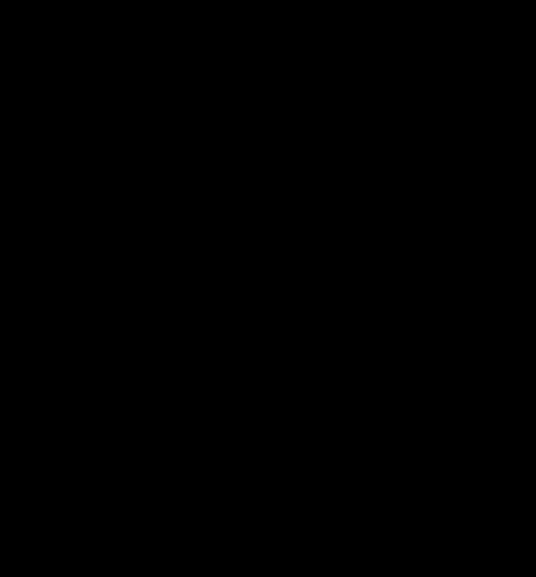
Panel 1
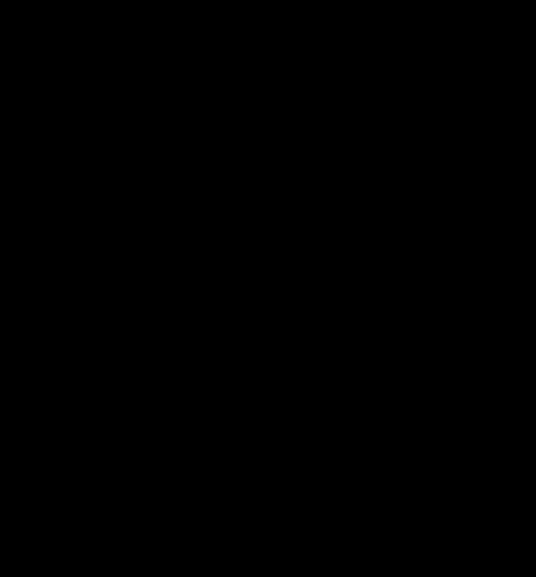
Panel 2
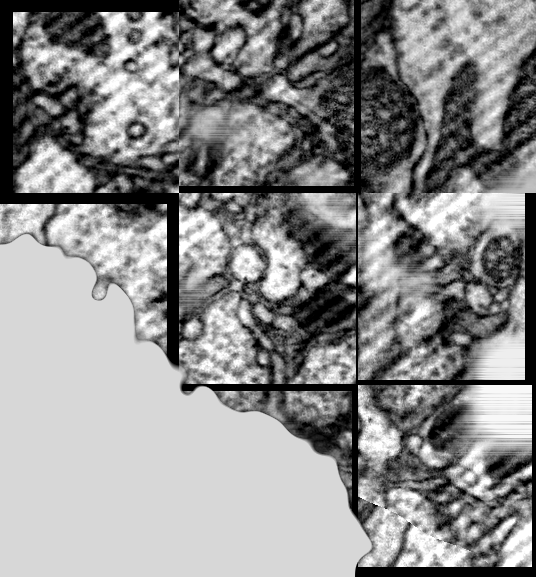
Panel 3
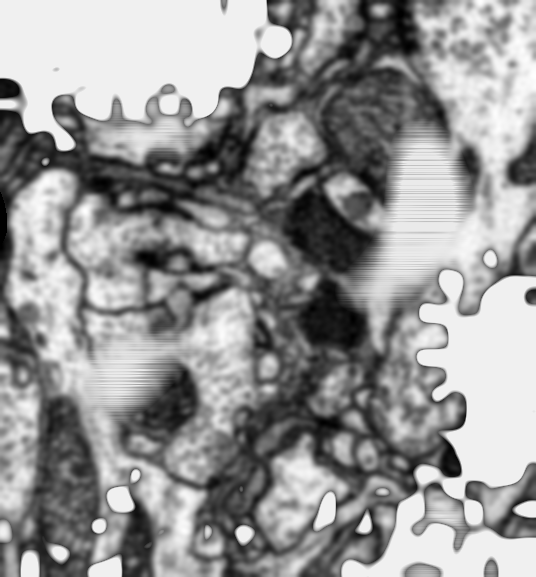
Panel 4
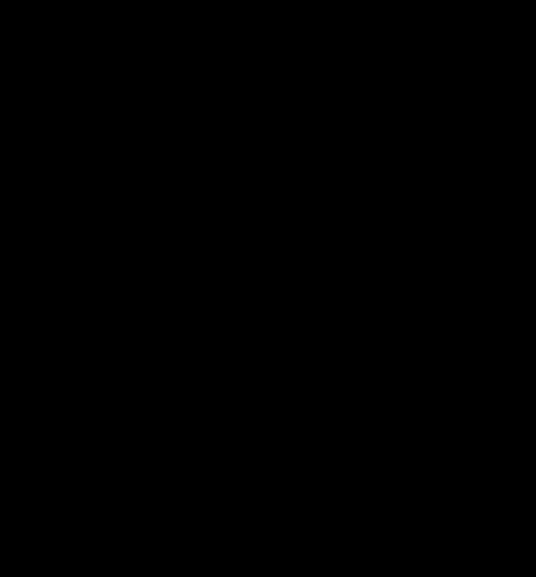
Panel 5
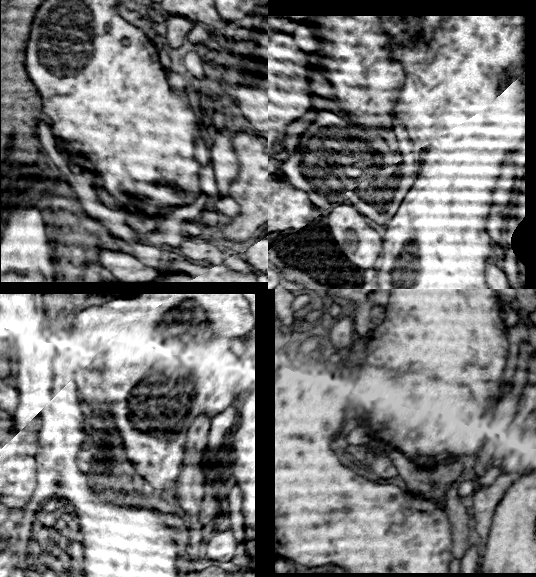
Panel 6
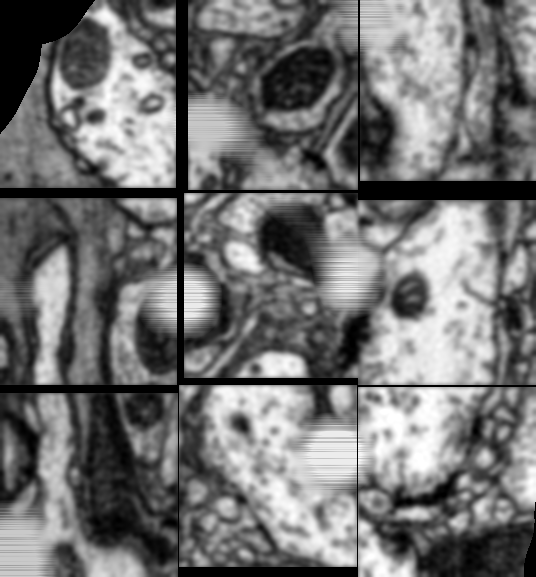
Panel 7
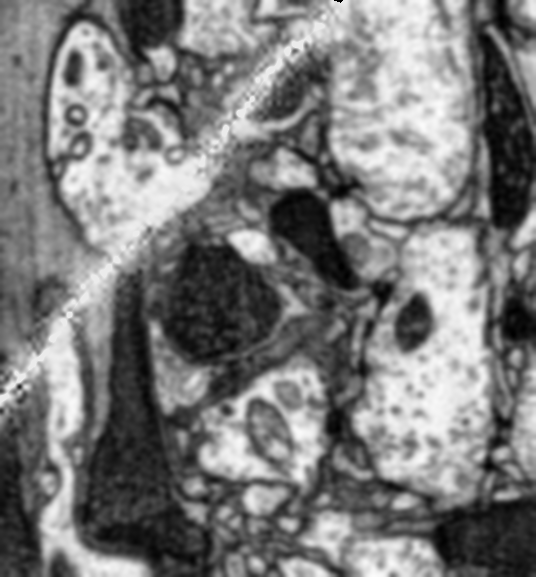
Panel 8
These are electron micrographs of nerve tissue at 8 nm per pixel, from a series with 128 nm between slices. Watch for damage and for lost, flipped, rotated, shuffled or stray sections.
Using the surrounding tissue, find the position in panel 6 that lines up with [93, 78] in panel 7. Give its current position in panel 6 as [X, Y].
[77, 63]

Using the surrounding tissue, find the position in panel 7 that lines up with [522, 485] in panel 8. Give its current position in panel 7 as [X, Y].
[490, 513]

